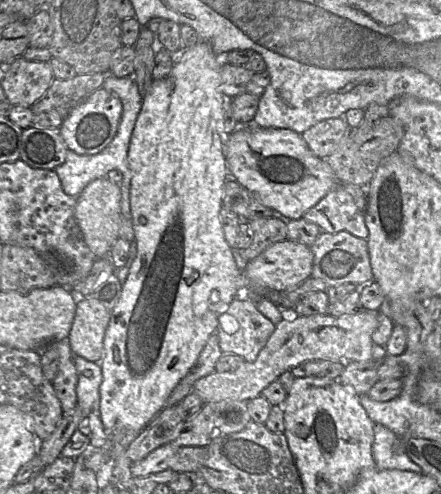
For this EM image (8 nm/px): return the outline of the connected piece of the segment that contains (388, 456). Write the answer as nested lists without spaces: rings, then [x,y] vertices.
[[[374,424],[372,452],[376,467],[380,470],[400,469],[422,473],[422,469],[407,455],[404,440],[381,424]]]

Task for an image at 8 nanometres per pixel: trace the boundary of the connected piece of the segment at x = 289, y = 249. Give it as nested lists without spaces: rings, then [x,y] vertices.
[[[286,239],[269,246],[259,256],[247,262],[243,271],[256,286],[266,287],[270,292],[285,292],[298,287],[311,277],[313,258],[309,246]]]

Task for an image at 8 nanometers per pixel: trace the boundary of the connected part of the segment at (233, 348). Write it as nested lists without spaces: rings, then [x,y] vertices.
[[[234,299],[224,313],[236,318],[239,329],[233,334],[228,334],[218,324],[215,333],[218,335],[221,351],[223,354],[236,354],[241,356],[247,362],[255,361],[270,336],[275,331],[276,325],[259,312],[257,303],[247,299]]]

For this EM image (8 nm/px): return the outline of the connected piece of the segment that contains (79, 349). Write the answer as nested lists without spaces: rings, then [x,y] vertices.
[[[85,297],[76,303],[72,327],[68,335],[74,354],[91,362],[103,356],[103,341],[111,311],[95,298]]]

